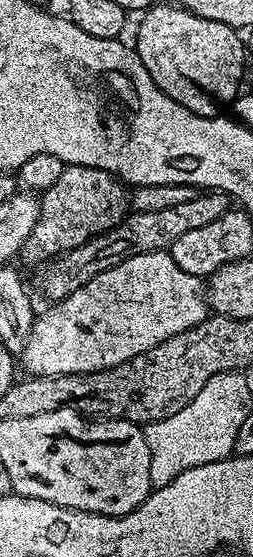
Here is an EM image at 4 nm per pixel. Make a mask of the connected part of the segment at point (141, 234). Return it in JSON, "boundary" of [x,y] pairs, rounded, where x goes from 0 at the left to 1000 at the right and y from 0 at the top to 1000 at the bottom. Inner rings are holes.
{"boundary":[[[814,341],[775,355],[743,363],[711,363],[711,370],[664,370],[664,377],[628,381],[534,381],[518,379],[443,413],[427,413],[368,427],[340,438],[300,442],[277,452],[253,452],[237,460],[186,467],[146,483],[150,497],[134,510],[150,524],[170,531],[174,540],[209,542],[245,539],[356,506],[372,494],[399,487],[458,478],[526,458],[569,456],[573,452],[625,447],[668,447],[711,420],[739,413],[791,413],[791,406],[822,406],[822,399],[854,399],[885,382],[913,379],[917,359],[874,341]]]}

